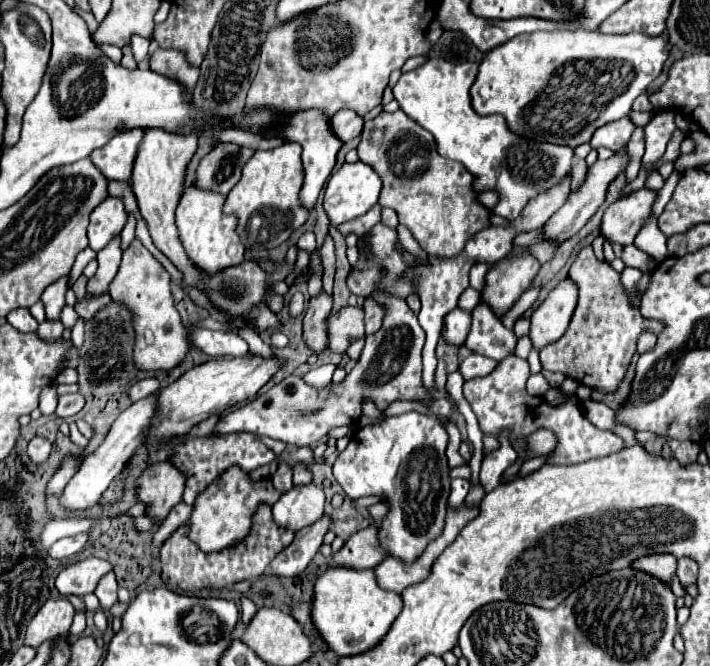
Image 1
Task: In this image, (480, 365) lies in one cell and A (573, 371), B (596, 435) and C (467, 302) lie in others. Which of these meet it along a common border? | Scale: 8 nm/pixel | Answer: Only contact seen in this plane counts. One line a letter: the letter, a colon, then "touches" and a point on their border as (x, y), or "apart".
A: apart
B: touches (483, 376)
C: apart

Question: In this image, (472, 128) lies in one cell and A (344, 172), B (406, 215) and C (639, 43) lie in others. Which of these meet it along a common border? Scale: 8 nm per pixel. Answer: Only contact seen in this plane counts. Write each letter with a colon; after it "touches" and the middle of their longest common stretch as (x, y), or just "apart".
A: apart
B: touches (437, 149)
C: touches (502, 116)

